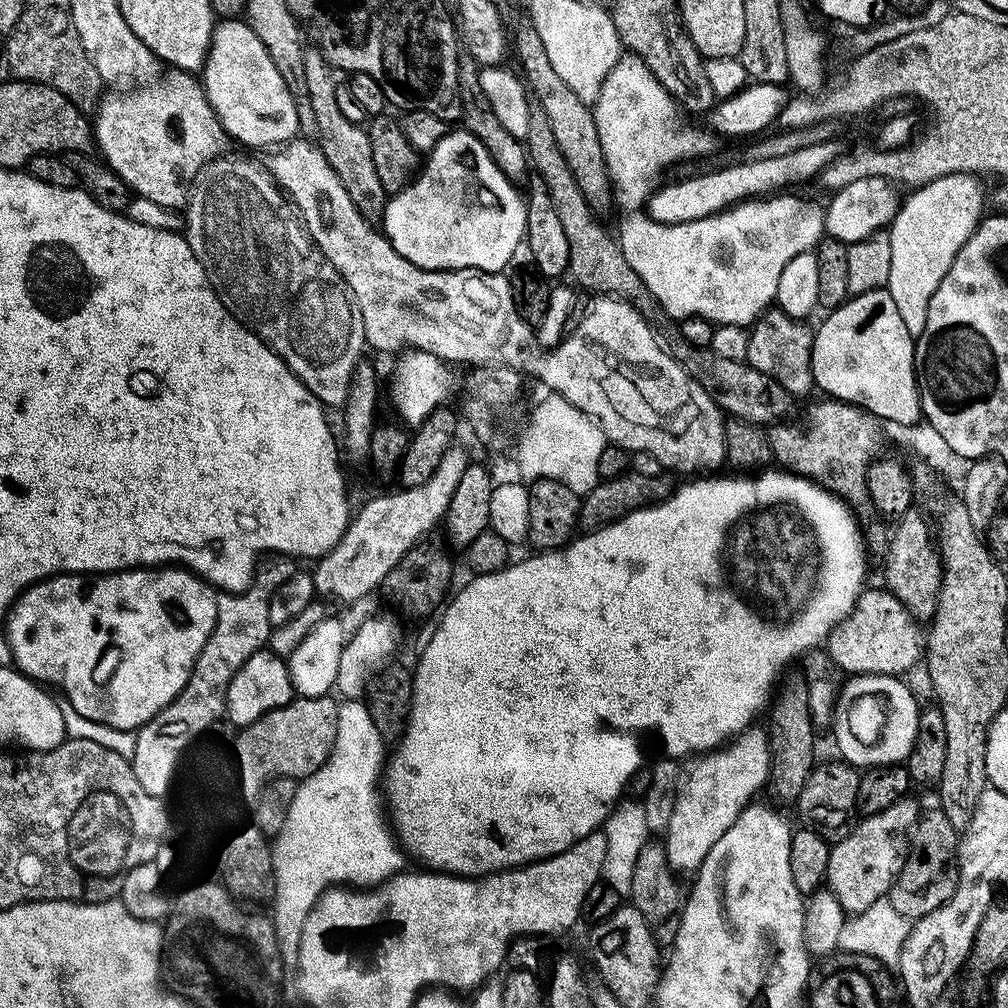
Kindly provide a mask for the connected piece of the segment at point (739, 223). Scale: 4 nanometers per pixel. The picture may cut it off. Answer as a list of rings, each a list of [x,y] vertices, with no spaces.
[[[772,194],[767,198],[745,200],[713,216],[681,224],[663,224],[647,214],[632,216],[618,231],[620,249],[622,254],[626,254],[626,262],[634,266],[634,274],[646,282],[650,294],[658,298],[670,316],[701,316],[716,326],[751,326],[775,301],[778,278],[782,278],[786,262],[790,262],[790,258],[798,258],[798,254],[813,251],[826,236],[825,209],[821,205],[819,208],[812,200],[784,195]]]

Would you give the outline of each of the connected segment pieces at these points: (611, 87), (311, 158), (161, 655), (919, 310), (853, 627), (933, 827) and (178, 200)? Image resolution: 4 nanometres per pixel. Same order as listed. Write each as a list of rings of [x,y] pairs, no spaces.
[[[631,54],[621,55],[591,109],[598,126],[598,142],[602,142],[608,177],[612,179],[618,204],[624,208],[645,207],[663,168],[708,156],[716,148],[717,137],[711,131],[703,132],[688,124],[689,117],[677,100],[665,90],[662,82],[658,82],[658,78],[654,78],[646,62]]]
[[[297,138],[289,140],[287,144],[277,147],[271,153],[272,156],[266,160],[266,167],[272,173],[272,179],[280,185],[280,191],[285,193],[289,200],[292,201],[297,212],[300,213],[301,220],[308,230],[308,235],[312,237],[312,243],[320,253],[334,266],[334,270],[339,274],[340,279],[346,282],[346,286],[352,292],[354,302],[358,306],[358,310],[362,314],[362,322],[364,323],[364,339],[369,349],[377,348],[380,352],[396,352],[403,353],[405,350],[415,350],[417,352],[429,352],[434,354],[439,360],[447,362],[449,365],[470,364],[469,366],[499,366],[501,369],[512,369],[523,374],[525,377],[533,376],[536,380],[541,380],[548,387],[547,391],[552,394],[559,394],[568,399],[574,406],[578,406],[578,410],[587,412],[597,424],[604,430],[604,435],[613,445],[620,445],[627,448],[633,454],[644,452],[652,456],[658,463],[676,470],[684,470],[694,474],[696,470],[701,472],[712,472],[720,464],[724,464],[727,459],[727,448],[725,446],[725,428],[724,428],[724,412],[710,398],[704,387],[693,380],[689,376],[688,371],[682,367],[675,358],[670,355],[663,347],[658,346],[658,337],[653,332],[652,327],[642,318],[642,314],[638,314],[638,310],[634,306],[630,306],[626,301],[620,300],[617,296],[597,295],[596,300],[589,303],[585,318],[579,325],[573,327],[571,331],[563,337],[559,347],[547,349],[540,347],[537,340],[537,333],[534,331],[533,325],[528,324],[518,314],[518,310],[514,306],[514,298],[512,297],[511,279],[504,274],[493,274],[483,272],[477,268],[453,268],[451,270],[433,270],[431,268],[419,268],[414,266],[414,262],[410,262],[406,258],[402,258],[402,254],[398,254],[398,250],[394,250],[392,243],[388,241],[388,237],[383,231],[376,232],[373,225],[362,214],[358,214],[358,210],[354,206],[354,202],[350,202],[350,194],[346,194],[342,182],[338,182],[338,178],[334,174],[334,170],[330,170],[330,162],[326,162],[326,158],[319,150],[319,147],[311,139]]]
[[[179,566],[106,572],[92,579],[80,574],[49,576],[24,589],[6,617],[12,664],[37,682],[64,688],[63,695],[84,718],[120,731],[139,730],[186,686],[194,662],[214,630],[217,595],[207,580]]]
[[[955,172],[919,185],[913,191],[916,193],[899,205],[890,225],[890,278],[886,287],[913,338],[926,330],[926,310],[934,290],[938,290],[958,250],[976,232],[985,215],[986,188],[984,192],[976,180],[979,179],[975,175]]]
[[[883,587],[860,593],[855,608],[841,624],[837,624],[826,641],[828,656],[841,673],[853,676],[900,676],[916,663],[921,663],[926,652],[926,632],[921,621],[907,606]]]
[[[934,806],[924,819],[920,844],[890,885],[890,899],[898,914],[915,918],[931,908],[941,909],[952,903],[964,881],[962,834],[957,819],[947,807]]]
[[[165,73],[157,84],[109,91],[94,109],[94,144],[98,152],[100,148],[103,163],[117,172],[135,195],[179,209],[186,200],[184,180],[201,175],[213,160],[225,155],[230,137],[210,106],[203,83],[193,73]]]

